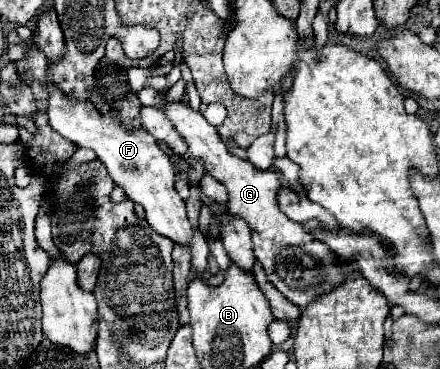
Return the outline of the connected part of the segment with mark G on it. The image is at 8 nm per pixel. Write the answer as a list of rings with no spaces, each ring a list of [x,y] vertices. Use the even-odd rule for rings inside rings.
[[[165,98],[165,106],[163,106],[165,114],[169,116],[169,120],[173,122],[175,130],[185,138],[187,146],[189,146],[189,156],[199,158],[205,162],[207,174],[211,174],[213,178],[217,178],[229,194],[229,214],[237,216],[241,220],[245,220],[253,232],[253,240],[259,248],[263,248],[265,254],[279,254],[283,248],[291,248],[291,246],[305,246],[309,242],[315,242],[313,236],[309,232],[305,232],[301,228],[301,224],[289,220],[277,202],[277,194],[281,190],[281,180],[279,174],[275,170],[257,170],[251,162],[245,162],[233,154],[227,152],[225,144],[221,142],[215,126],[211,126],[203,114],[195,112],[189,108],[189,104],[183,102],[167,102]]]

